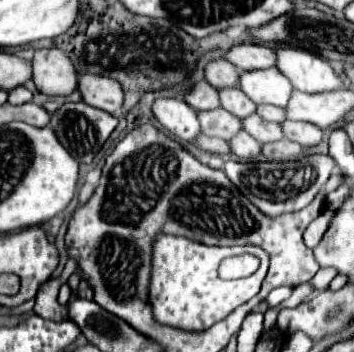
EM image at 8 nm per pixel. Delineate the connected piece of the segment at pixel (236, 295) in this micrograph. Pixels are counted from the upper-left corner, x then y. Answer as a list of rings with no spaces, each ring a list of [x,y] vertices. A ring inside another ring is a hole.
[[[159,234],[153,242],[151,254],[151,284],[149,284],[149,304],[153,308],[153,318],[159,324],[181,328],[187,332],[203,332],[215,322],[223,320],[231,310],[251,300],[267,274],[269,256],[259,246],[205,246],[183,236]],[[235,254],[253,254],[261,260],[255,274],[241,280],[221,280],[217,274],[219,262]]]

